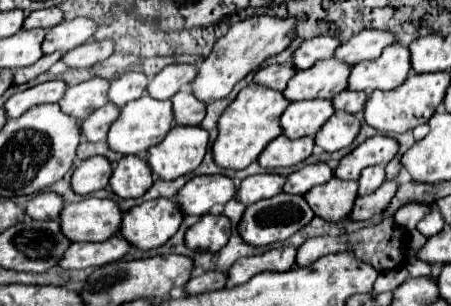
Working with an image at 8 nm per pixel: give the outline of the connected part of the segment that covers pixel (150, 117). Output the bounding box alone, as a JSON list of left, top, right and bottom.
[108,94,174,156]

